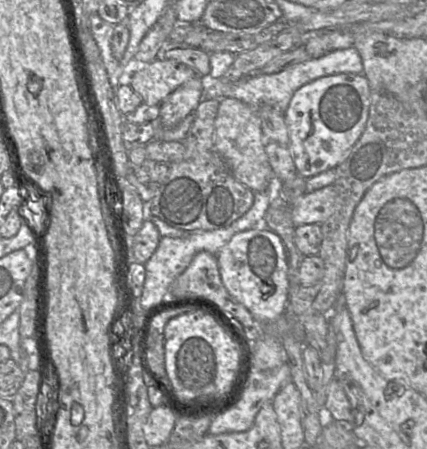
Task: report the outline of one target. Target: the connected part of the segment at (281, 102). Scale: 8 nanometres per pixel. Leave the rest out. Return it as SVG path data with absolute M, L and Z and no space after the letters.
M354 47L329 52L319 58L291 65L290 67L273 74L258 73L239 79L218 79L208 81L204 88L204 98L236 98L247 105L257 108L262 104L269 104L285 113L294 93L303 85L321 77L340 73L363 74L363 65L359 53Z

